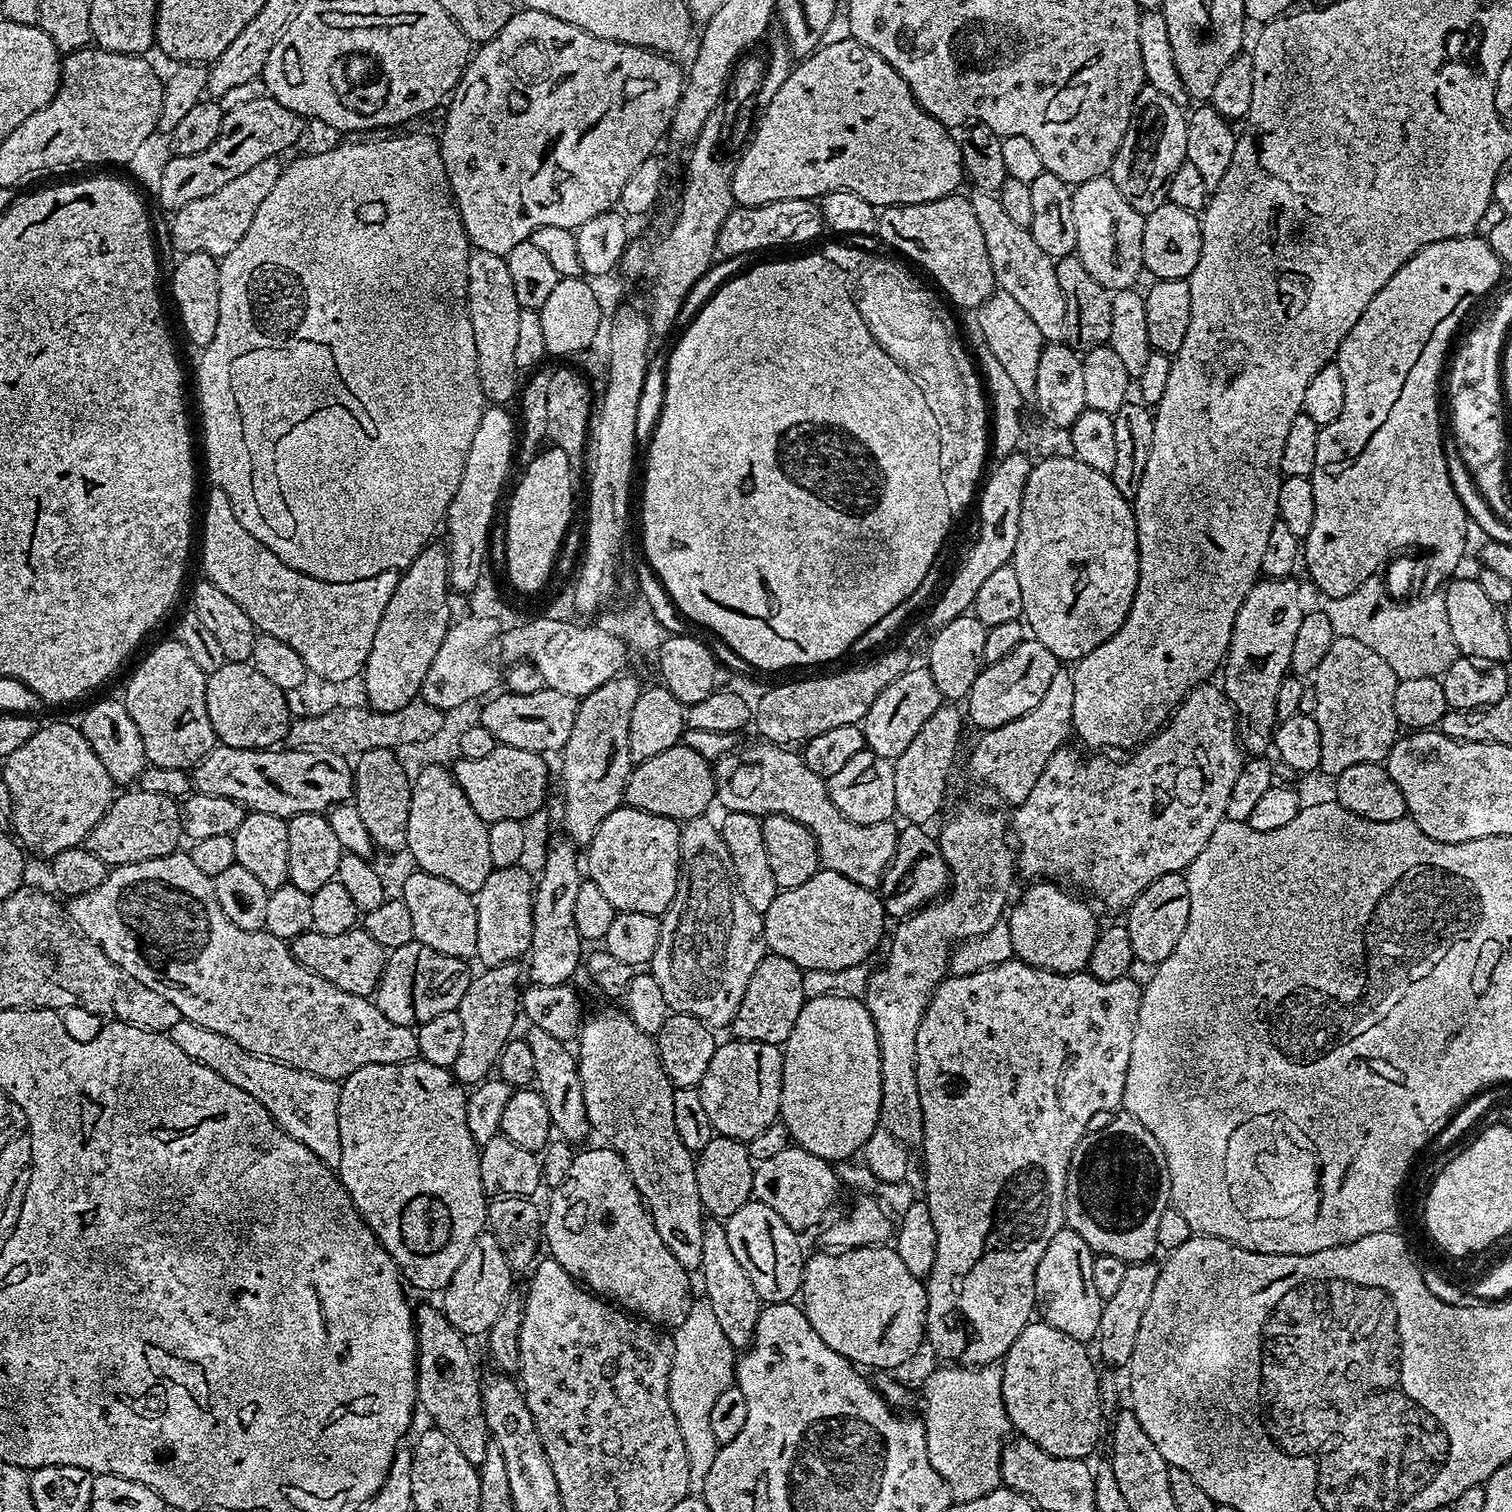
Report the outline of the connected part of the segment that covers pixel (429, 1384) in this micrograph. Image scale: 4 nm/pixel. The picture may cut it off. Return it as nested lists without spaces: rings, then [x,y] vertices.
[[[424,1304],[417,1307],[414,1312],[414,1323],[416,1325],[416,1398],[419,1407],[429,1416],[431,1423],[440,1428],[454,1443],[458,1450],[475,1465],[480,1465],[486,1458],[486,1446],[490,1443],[486,1418],[484,1417],[484,1403],[480,1397],[482,1387],[481,1377],[476,1377],[476,1364],[472,1361],[472,1352],[468,1349],[469,1341],[445,1320],[439,1307],[431,1308]]]

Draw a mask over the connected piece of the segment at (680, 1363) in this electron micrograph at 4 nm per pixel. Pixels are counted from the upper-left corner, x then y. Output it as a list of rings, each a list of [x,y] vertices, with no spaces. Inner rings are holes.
[[[707,1298],[693,1299],[686,1318],[675,1325],[674,1354],[672,1369],[668,1379],[668,1397],[678,1422],[678,1434],[682,1434],[682,1446],[686,1446],[690,1466],[689,1489],[693,1493],[703,1493],[706,1474],[714,1466],[718,1447],[710,1427],[710,1409],[713,1408],[718,1394],[726,1390],[734,1380],[734,1349],[718,1323],[714,1310],[710,1310]]]

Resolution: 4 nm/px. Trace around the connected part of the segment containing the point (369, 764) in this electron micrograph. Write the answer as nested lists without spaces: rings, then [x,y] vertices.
[[[391,748],[366,750],[354,760],[354,803],[377,849],[403,853],[408,846],[408,815],[412,783]]]

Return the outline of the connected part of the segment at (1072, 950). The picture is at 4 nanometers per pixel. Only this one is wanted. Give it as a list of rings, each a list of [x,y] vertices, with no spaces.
[[[1051,882],[1029,884],[1032,885],[1021,894],[1016,905],[1015,903],[1011,905],[1006,916],[1015,959],[1023,960],[1025,964],[1035,968],[1061,972],[1067,976],[1071,972],[1085,971],[1090,950],[1094,950],[1094,942],[1098,935],[1096,916],[1092,913],[1093,905],[1059,884]]]

